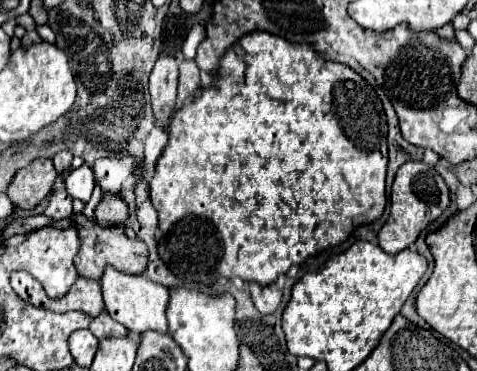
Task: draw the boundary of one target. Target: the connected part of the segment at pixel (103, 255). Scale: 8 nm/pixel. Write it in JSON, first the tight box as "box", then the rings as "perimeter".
{"box":[75,216,147,282],"perimeter":[[[83,216],[75,218],[75,226],[83,240],[83,246],[81,246],[79,254],[75,256],[75,268],[81,278],[101,282],[101,272],[105,272],[107,266],[113,266],[119,272],[127,272],[131,276],[141,276],[145,272],[147,246],[141,240],[129,240],[121,228],[101,228]]]}

